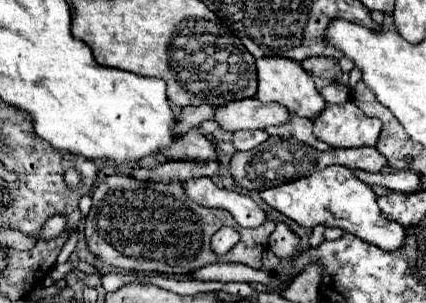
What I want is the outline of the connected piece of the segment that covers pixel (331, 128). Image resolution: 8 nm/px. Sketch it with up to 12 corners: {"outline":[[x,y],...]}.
{"outline":[[353,101],[327,105],[313,133],[333,147],[375,145],[383,123]]}

